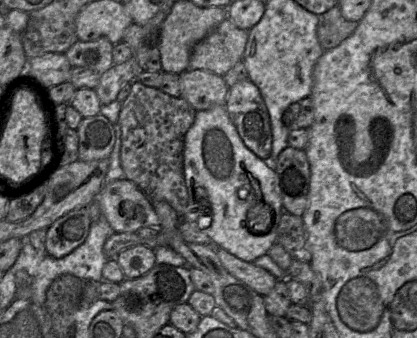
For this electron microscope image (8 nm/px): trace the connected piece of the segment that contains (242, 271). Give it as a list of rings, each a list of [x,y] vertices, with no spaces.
[[[216,248],[216,254],[224,268],[235,278],[244,282],[262,297],[274,288],[277,278],[267,270],[245,262],[222,248]]]

